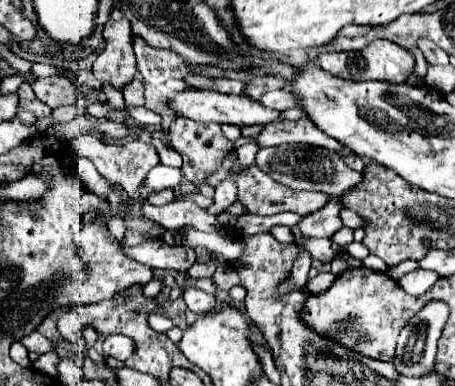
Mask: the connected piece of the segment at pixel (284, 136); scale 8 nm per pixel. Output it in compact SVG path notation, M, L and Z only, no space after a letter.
M308 118L300 120L278 120L270 122L262 128L258 136L254 136L254 142L258 148L268 148L268 146L278 146L278 144L316 144L322 148L330 150L340 150L340 142L334 138L328 138L322 130L316 130Z

